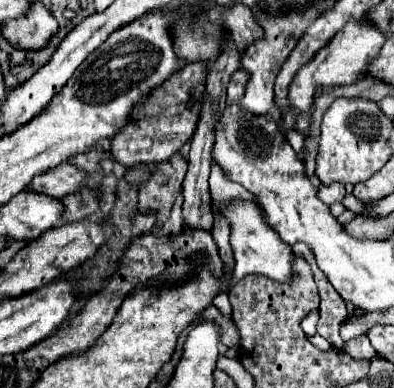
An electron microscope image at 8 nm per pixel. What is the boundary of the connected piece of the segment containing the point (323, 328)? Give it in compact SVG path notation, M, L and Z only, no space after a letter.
M297 243L293 245L293 253L297 257L303 257L313 275L315 275L315 283L319 287L319 295L321 295L321 307L319 307L319 323L317 323L317 333L321 337L325 337L333 347L341 349L343 347L343 339L339 335L339 325L347 319L347 309L345 309L345 301L343 297L329 285L327 277L321 273L321 269L317 269L315 261L313 261L313 253L309 253L309 249L305 249L305 245Z

